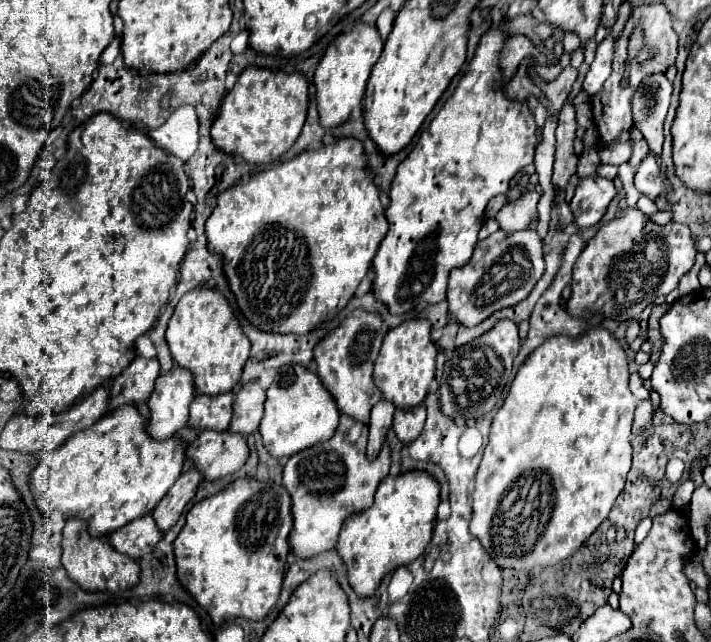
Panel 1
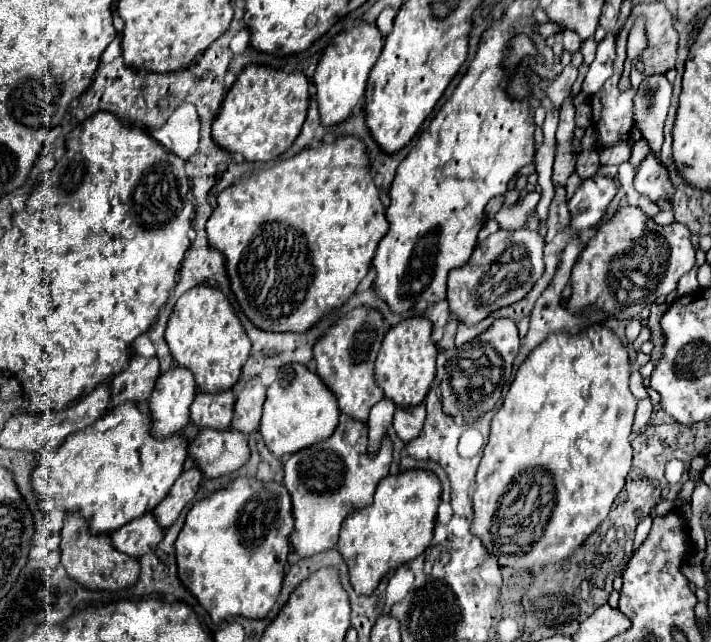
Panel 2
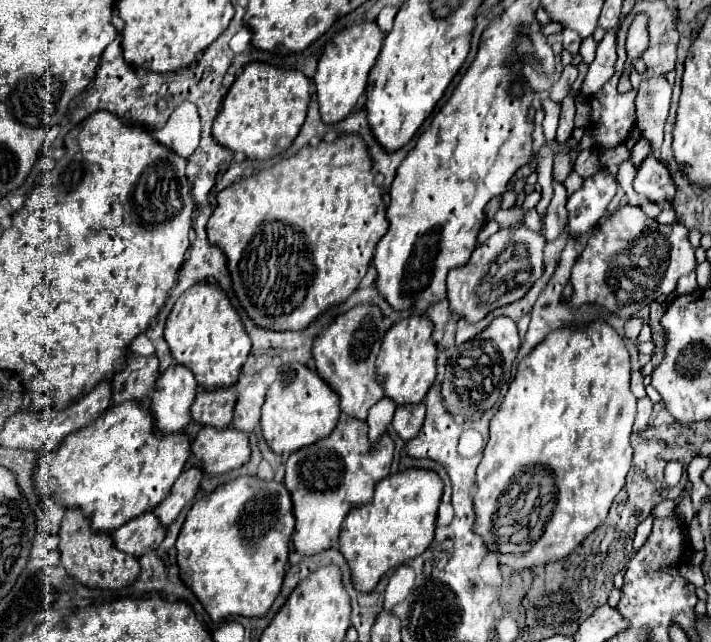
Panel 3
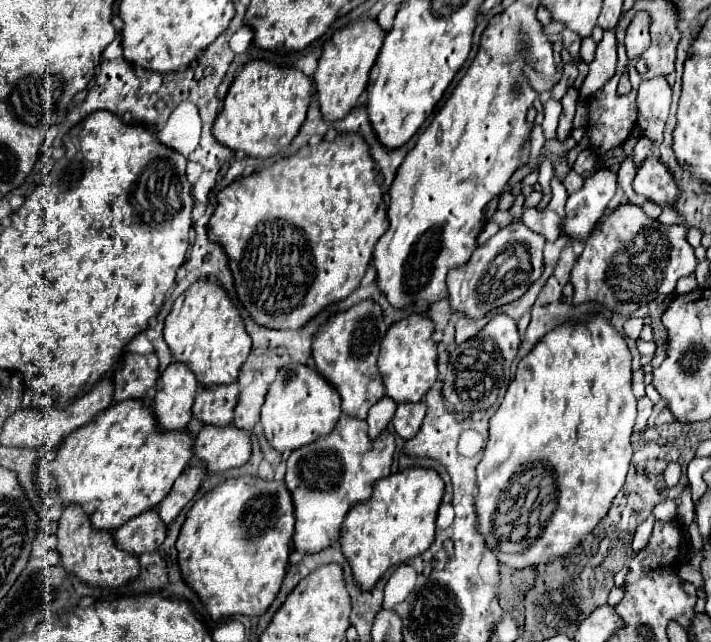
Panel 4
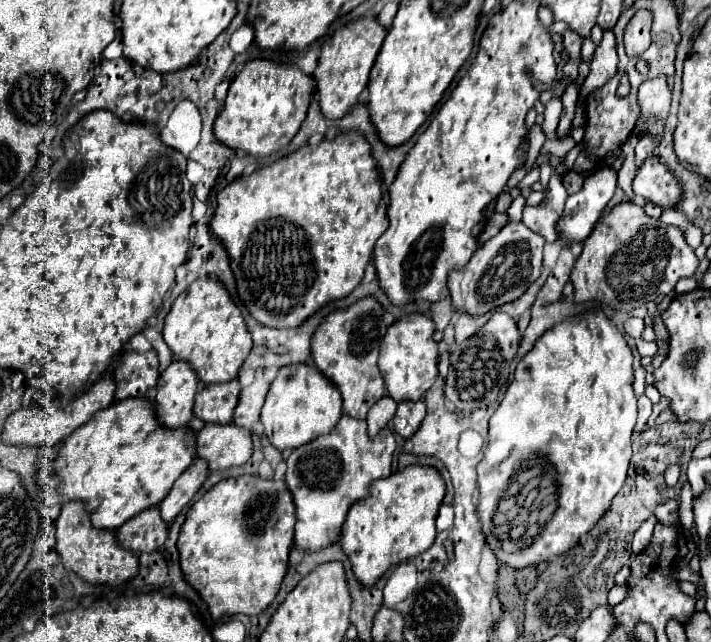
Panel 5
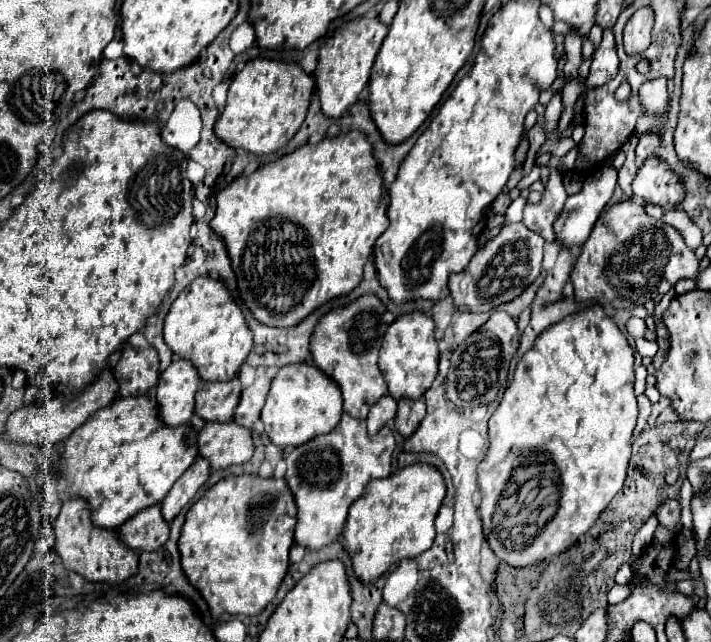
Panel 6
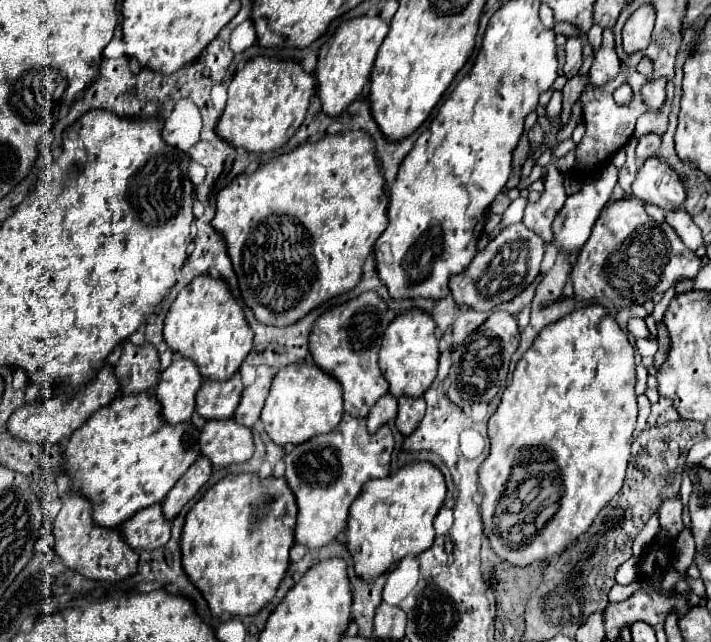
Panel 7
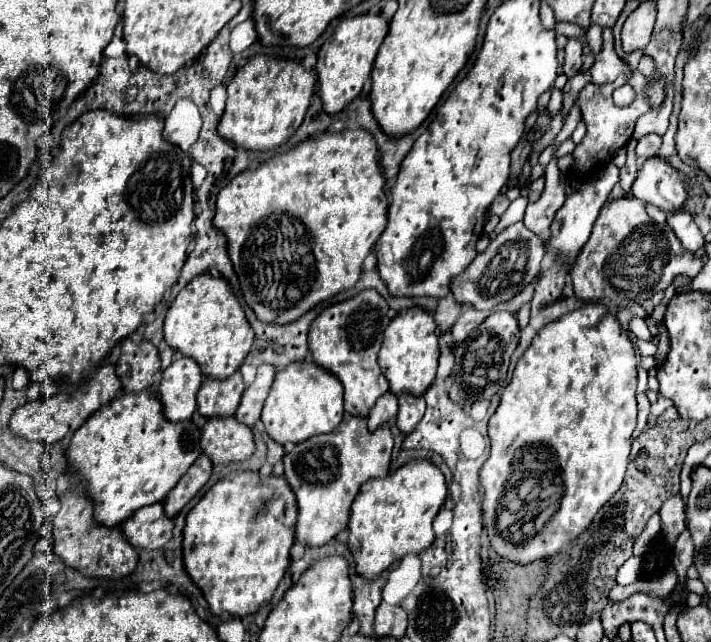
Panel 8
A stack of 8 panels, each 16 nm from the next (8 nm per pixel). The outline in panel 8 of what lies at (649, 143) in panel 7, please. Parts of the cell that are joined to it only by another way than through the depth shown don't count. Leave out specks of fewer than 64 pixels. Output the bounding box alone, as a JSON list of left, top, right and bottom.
[636,134,662,158]

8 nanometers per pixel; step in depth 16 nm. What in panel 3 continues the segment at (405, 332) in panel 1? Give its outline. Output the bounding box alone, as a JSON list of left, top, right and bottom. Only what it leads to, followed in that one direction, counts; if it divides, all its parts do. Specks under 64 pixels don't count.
[376,314,438,404]

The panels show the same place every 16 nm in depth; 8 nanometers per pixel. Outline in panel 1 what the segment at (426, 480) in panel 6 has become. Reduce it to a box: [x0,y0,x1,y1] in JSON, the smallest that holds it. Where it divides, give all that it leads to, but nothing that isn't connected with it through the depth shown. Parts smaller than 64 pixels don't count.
[336,470,440,596]

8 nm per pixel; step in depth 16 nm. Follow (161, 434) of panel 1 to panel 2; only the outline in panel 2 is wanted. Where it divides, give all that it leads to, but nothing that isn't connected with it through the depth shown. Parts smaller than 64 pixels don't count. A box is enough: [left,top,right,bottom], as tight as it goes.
[150,364,196,436]

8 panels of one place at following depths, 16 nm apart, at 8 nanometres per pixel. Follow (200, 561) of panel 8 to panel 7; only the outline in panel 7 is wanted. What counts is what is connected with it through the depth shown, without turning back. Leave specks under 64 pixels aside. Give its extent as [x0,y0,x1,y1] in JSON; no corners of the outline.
[182,472,298,616]

